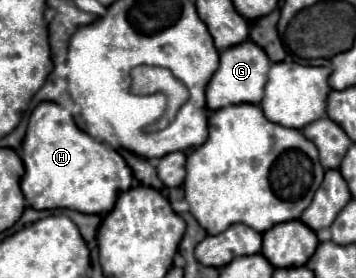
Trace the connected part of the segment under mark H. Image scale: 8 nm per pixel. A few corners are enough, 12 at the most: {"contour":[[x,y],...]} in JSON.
{"contour":[[40,103],[22,145],[30,207],[112,211],[126,161]]}

